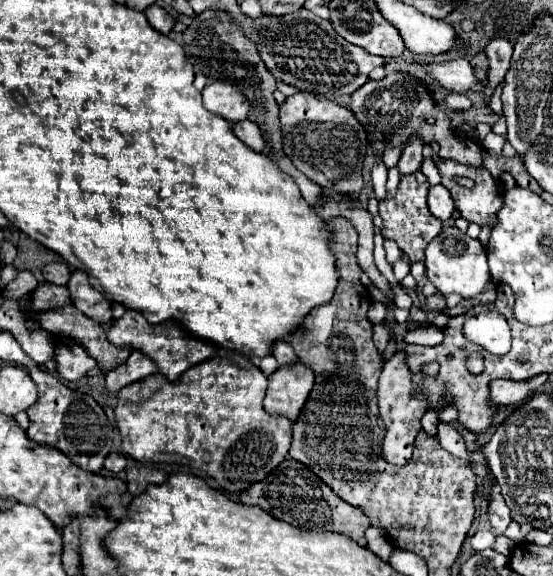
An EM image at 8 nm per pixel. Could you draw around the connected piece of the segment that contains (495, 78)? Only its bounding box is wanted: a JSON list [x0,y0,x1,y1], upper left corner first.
[484,39,512,105]

